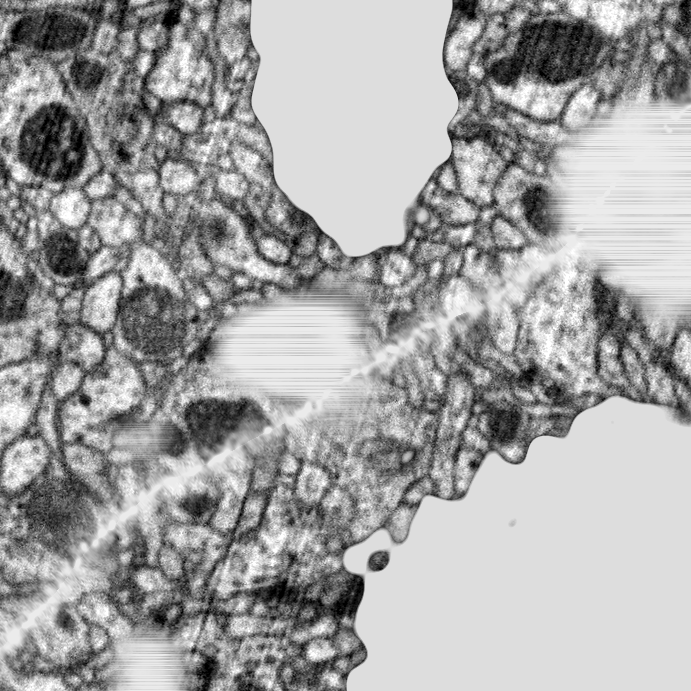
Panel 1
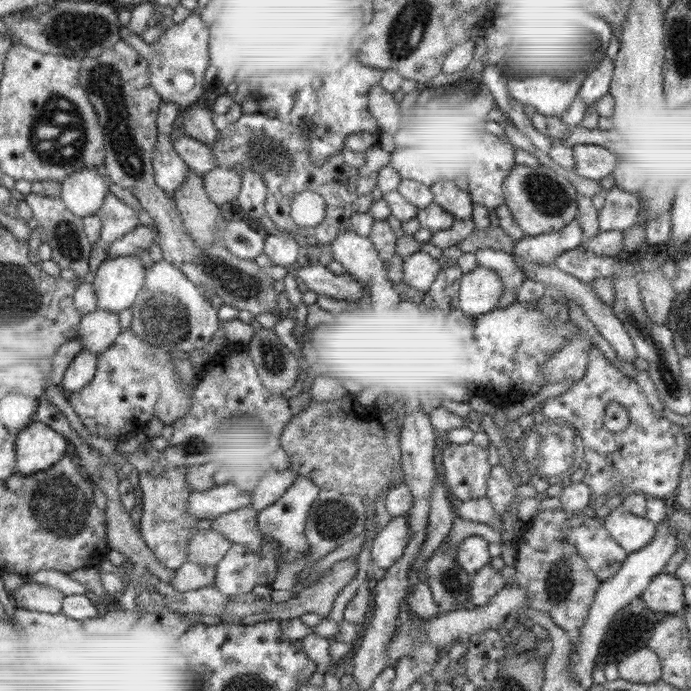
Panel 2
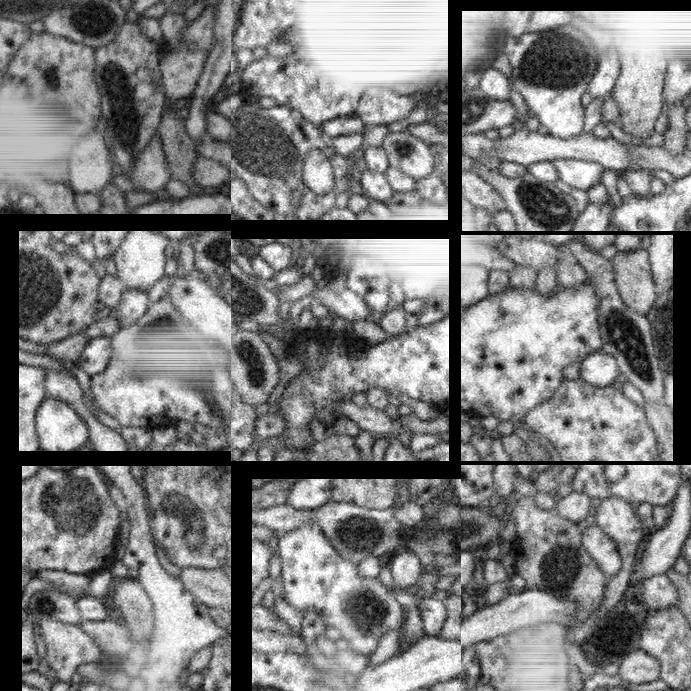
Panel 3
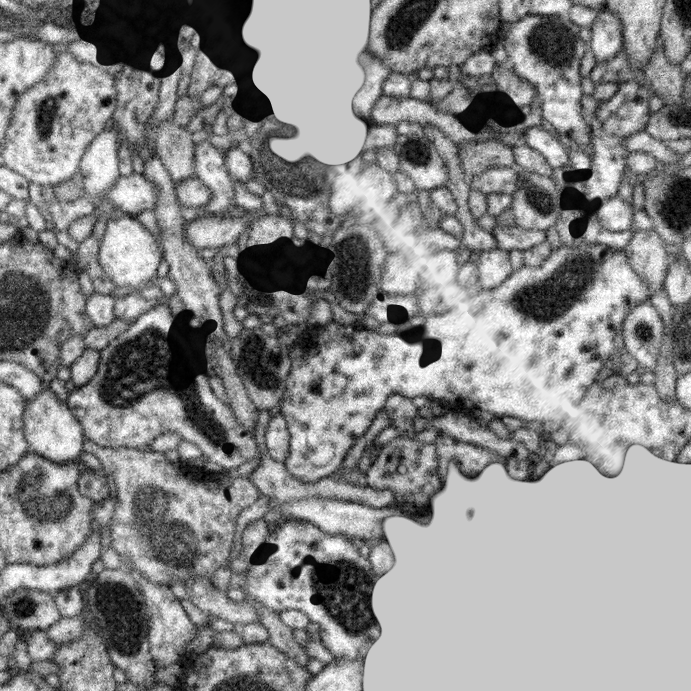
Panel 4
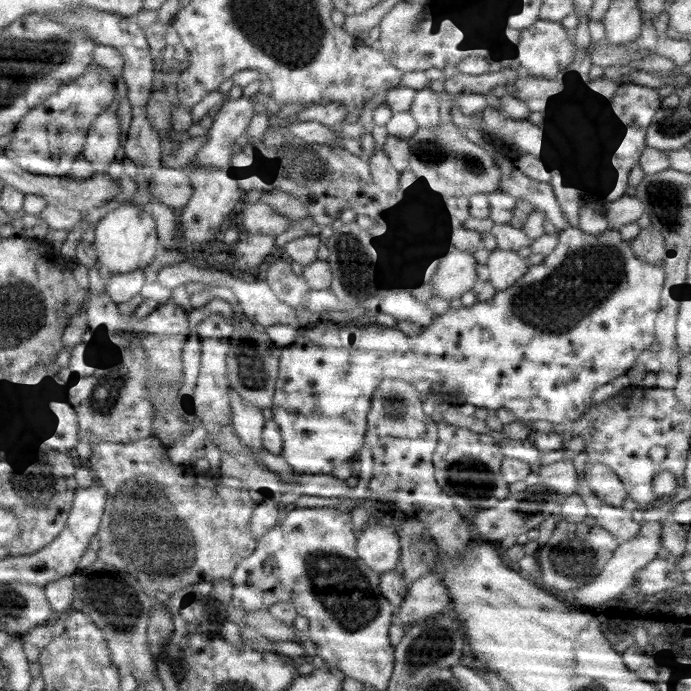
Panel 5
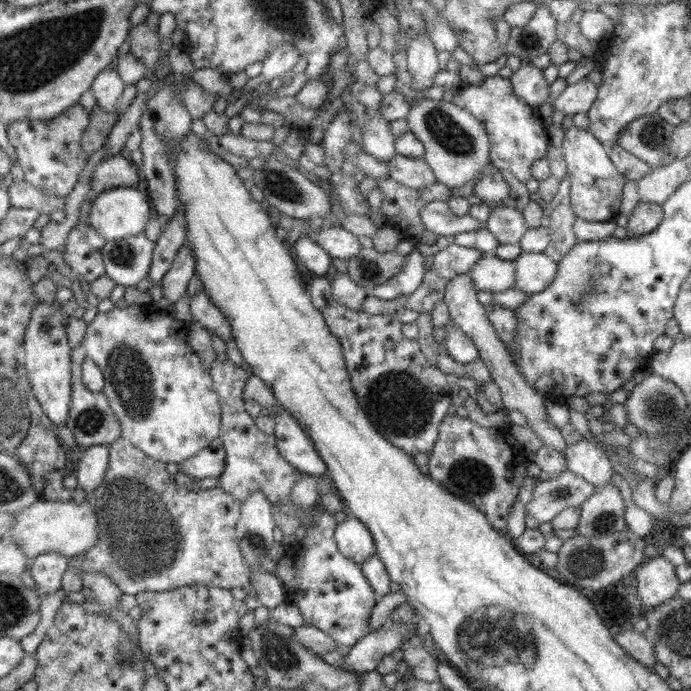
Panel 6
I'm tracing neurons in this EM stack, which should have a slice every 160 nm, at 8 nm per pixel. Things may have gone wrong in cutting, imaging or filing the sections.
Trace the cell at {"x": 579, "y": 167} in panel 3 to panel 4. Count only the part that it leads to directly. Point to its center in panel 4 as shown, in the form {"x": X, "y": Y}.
{"x": 541, "y": 139}

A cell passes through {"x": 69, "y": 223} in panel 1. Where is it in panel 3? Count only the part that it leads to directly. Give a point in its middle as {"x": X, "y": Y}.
{"x": 89, "y": 164}

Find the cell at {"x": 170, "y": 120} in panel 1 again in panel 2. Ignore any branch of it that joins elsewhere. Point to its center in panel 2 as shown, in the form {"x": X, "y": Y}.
{"x": 198, "y": 125}

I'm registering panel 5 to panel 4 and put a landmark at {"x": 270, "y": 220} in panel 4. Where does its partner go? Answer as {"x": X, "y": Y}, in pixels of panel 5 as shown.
{"x": 265, "y": 215}

